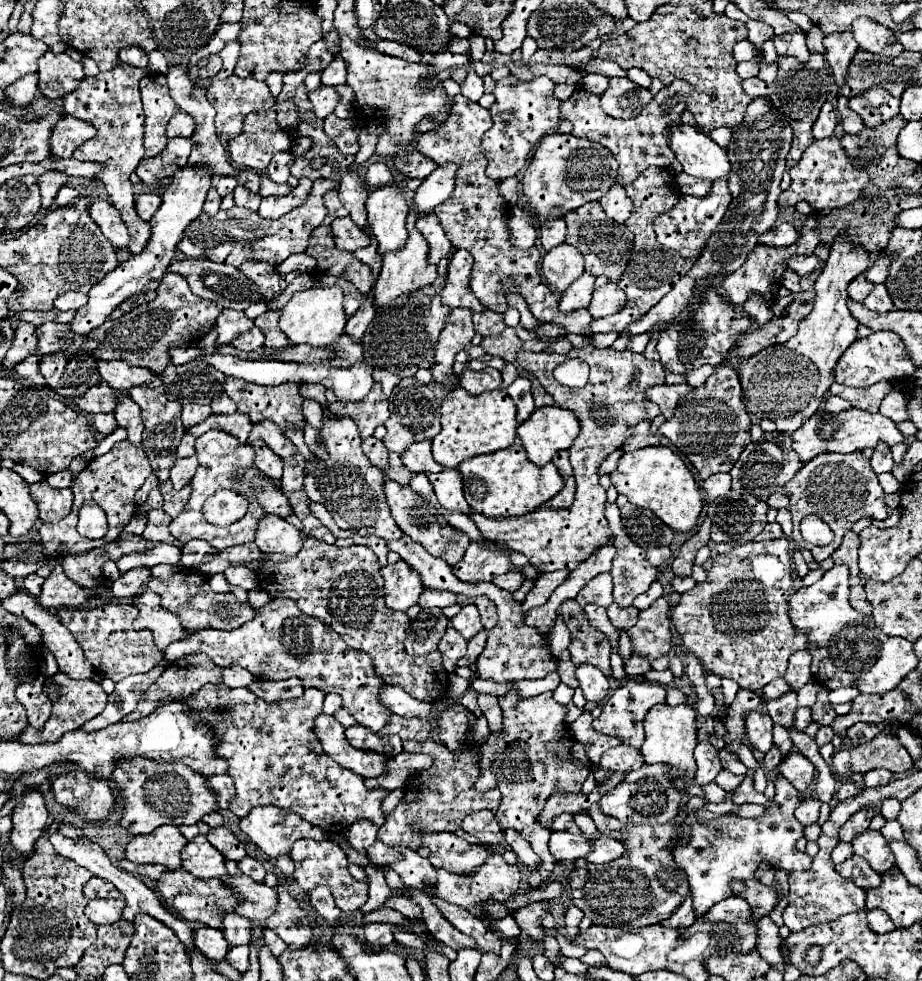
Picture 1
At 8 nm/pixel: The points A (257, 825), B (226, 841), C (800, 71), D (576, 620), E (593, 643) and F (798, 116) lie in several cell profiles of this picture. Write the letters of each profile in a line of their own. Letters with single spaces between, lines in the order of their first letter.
A
B
C F
D E

